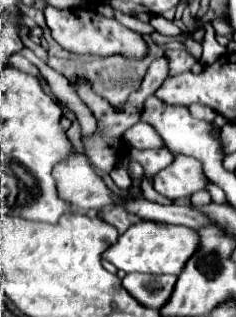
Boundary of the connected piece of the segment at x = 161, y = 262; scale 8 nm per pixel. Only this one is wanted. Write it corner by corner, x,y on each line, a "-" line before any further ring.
139,221
131,225
117,243
111,245
103,257
125,273
151,273
151,275
181,275
185,263
199,249
201,237
189,227
177,227
157,221

